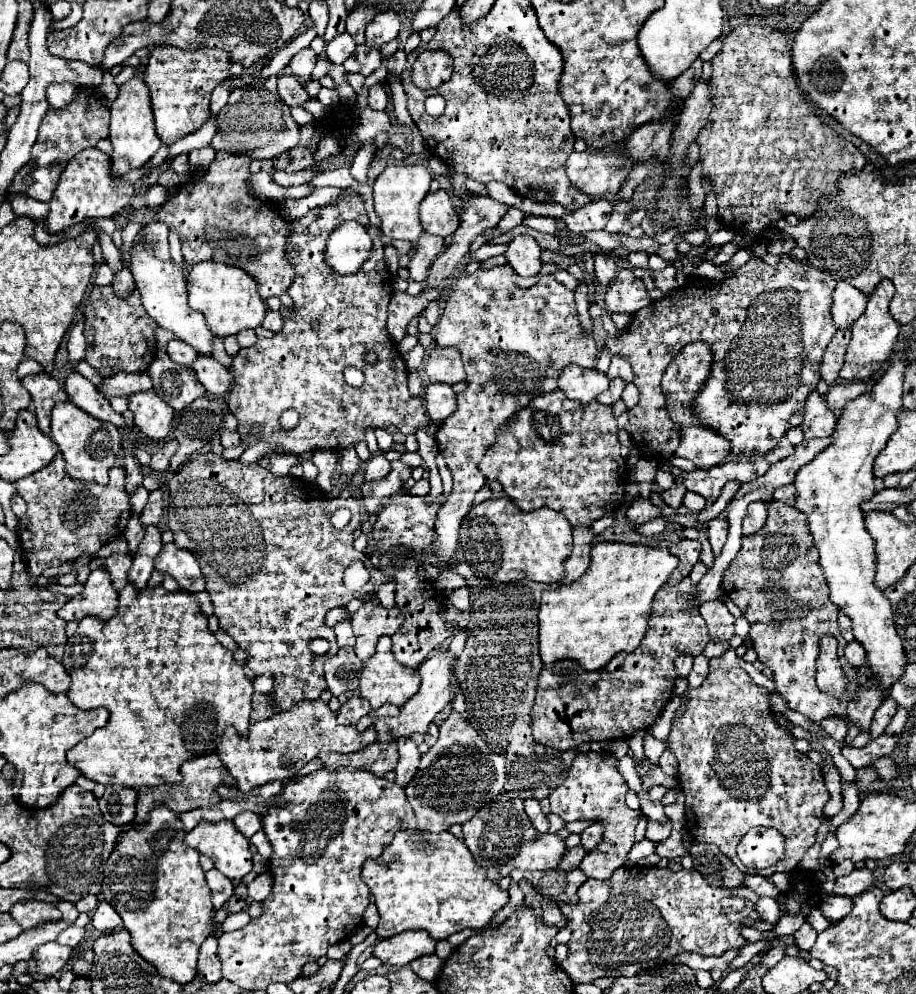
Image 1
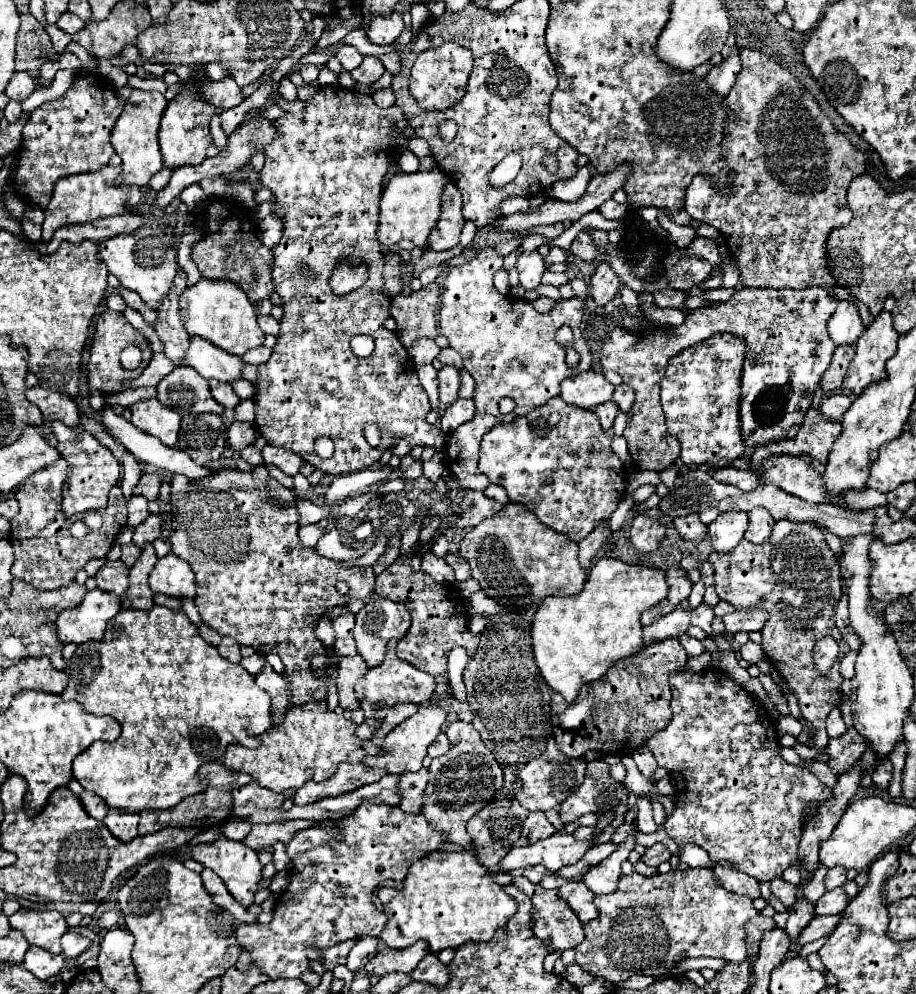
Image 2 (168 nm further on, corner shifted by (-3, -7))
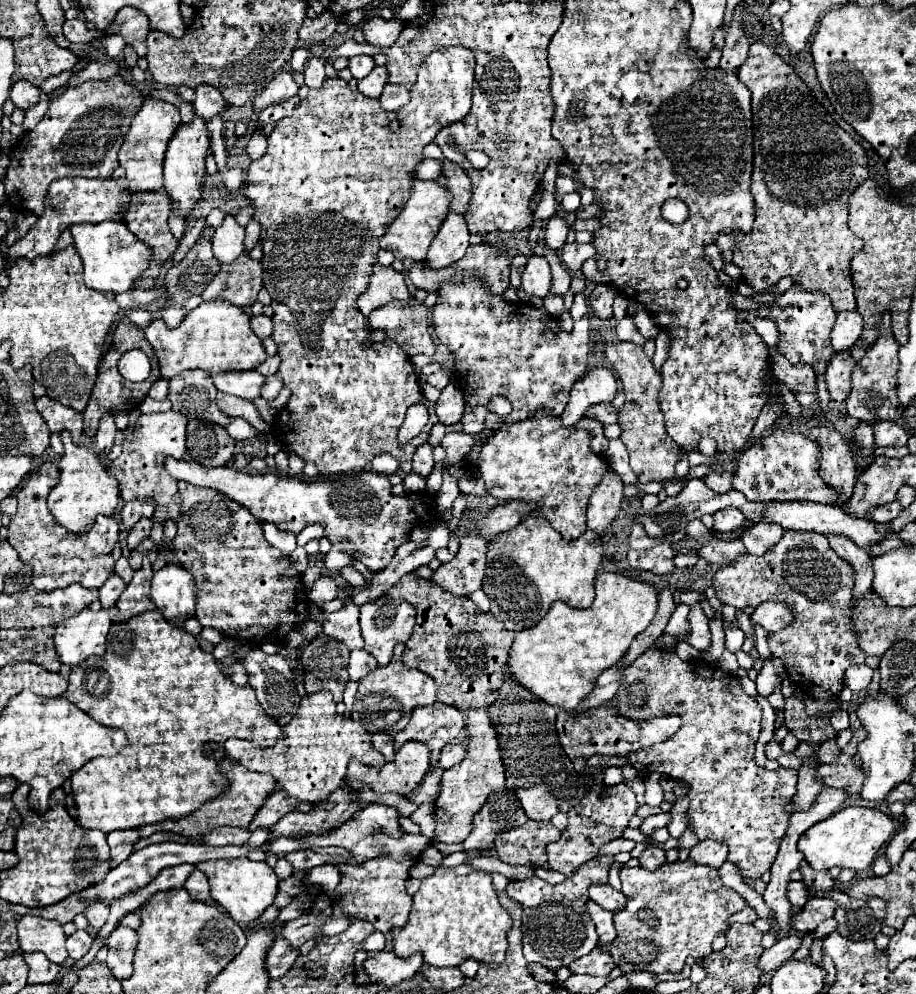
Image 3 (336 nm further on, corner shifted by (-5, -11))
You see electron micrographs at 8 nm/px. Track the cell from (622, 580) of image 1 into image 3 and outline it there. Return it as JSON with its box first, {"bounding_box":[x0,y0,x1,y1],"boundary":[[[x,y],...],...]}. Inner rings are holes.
{"bounding_box":[509,573,659,711],"boundary":[[[599,573],[597,597],[591,607],[575,609],[553,603],[535,627],[517,633],[509,653],[509,673],[539,699],[565,711],[575,711],[583,695],[591,693],[595,679],[629,649],[631,641],[651,623],[659,605],[659,591],[643,581],[619,573]]]}

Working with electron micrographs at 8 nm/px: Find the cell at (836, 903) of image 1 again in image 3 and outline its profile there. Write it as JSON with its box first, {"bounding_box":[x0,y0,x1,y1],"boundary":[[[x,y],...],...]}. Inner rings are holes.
{"bounding_box":[759,935,803,973],"boundary":[[[789,935],[785,939],[779,939],[771,949],[767,949],[761,959],[759,959],[759,967],[763,969],[763,973],[767,971],[775,971],[781,963],[789,961],[791,955],[801,947],[803,937],[801,935]]]}

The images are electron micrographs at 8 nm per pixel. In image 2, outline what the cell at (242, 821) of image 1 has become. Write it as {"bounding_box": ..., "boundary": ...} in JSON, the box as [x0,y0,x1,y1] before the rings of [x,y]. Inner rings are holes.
{"bounding_box":[223,819,251,841],"boundary":[[[231,819],[231,821],[227,821],[225,823],[225,827],[223,827],[223,835],[227,837],[227,839],[233,839],[233,841],[241,841],[241,839],[245,839],[245,835],[251,831],[251,823],[249,821],[239,821],[239,819]]]}

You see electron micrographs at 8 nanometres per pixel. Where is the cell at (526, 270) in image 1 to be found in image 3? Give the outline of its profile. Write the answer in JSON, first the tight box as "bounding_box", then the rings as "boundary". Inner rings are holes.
{"bounding_box":[521,255,551,297],"boundary":[[[531,255],[525,271],[521,275],[521,289],[527,295],[535,295],[535,297],[545,297],[551,289],[551,273],[549,273],[549,263],[545,261],[545,257],[537,257]]]}

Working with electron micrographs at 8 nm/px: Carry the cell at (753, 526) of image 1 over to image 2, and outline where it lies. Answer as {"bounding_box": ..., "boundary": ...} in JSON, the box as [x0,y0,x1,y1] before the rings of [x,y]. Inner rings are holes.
{"bounding_box":[745,507,773,543],"boundary":[[[763,507],[749,511],[749,527],[745,531],[745,539],[751,543],[763,543],[771,535],[773,523],[773,517]]]}

